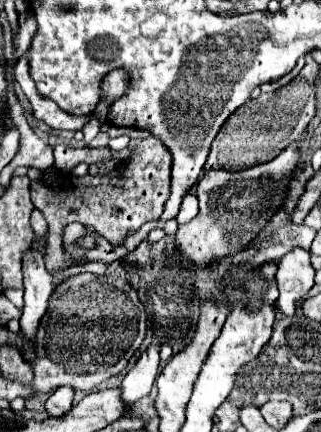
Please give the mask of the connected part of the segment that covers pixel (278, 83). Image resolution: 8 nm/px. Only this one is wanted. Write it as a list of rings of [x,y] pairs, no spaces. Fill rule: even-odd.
[[[300,59],[298,63],[296,63],[296,67],[288,73],[288,75],[284,75],[284,77],[280,77],[280,79],[276,79],[276,81],[272,81],[272,83],[264,83],[260,89],[264,91],[264,93],[268,93],[268,91],[276,91],[276,89],[280,89],[280,87],[284,87],[286,83],[290,83],[298,73],[300,73],[300,69],[304,67],[304,59]]]

